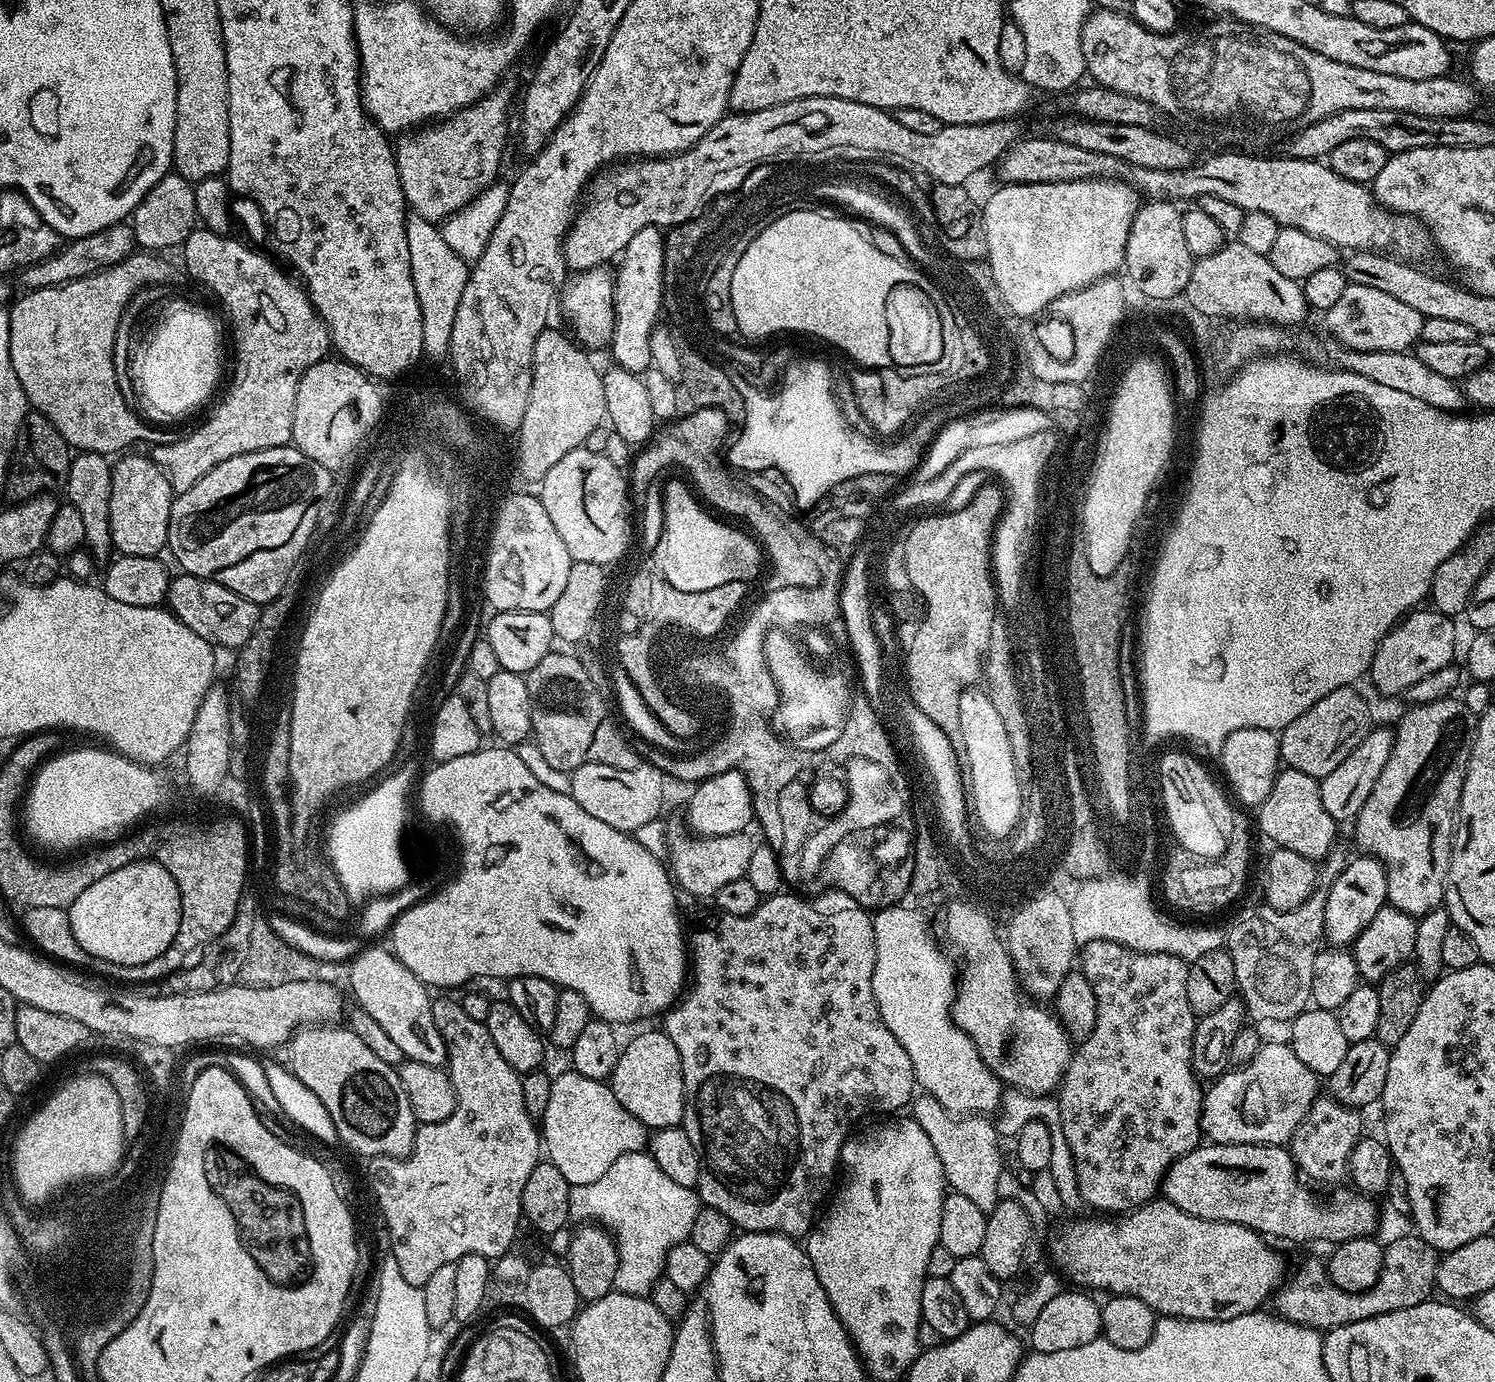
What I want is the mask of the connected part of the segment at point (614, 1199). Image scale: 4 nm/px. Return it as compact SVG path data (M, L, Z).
M647 1151L627 1152L612 1163L610 1170L602 1174L596 1182L577 1184L570 1194L569 1217L576 1222L595 1222L612 1233L618 1250L618 1266L616 1267L615 1291L648 1296L656 1281L664 1274L664 1263L675 1244L683 1244L689 1239L694 1230L694 1218L698 1218L702 1201L696 1188L678 1186L667 1176L662 1166L654 1162Z

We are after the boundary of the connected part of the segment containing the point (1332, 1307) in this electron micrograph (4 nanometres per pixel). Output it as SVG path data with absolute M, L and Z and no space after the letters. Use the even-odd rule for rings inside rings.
M1409 1234L1397 1240L1387 1241L1384 1250L1384 1265L1378 1282L1365 1292L1351 1292L1334 1286L1328 1276L1325 1261L1308 1260L1296 1273L1289 1275L1276 1289L1270 1304L1275 1315L1317 1330L1331 1330L1350 1322L1362 1322L1366 1318L1378 1318L1378 1314L1390 1314L1394 1310L1406 1310L1429 1299L1436 1288L1436 1271L1441 1253L1421 1236Z

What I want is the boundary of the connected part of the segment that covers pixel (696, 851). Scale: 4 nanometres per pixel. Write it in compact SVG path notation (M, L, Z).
M744 832L722 834L721 836L697 836L687 834L674 839L670 844L670 875L681 889L685 888L692 896L715 897L722 886L734 882L747 873L750 854L754 854L756 844Z

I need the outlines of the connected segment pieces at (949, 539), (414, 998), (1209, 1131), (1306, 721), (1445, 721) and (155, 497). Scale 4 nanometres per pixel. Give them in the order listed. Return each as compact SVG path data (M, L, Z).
M984 484L969 504L960 510L945 511L944 516L921 518L919 528L916 528L911 543L908 544L908 558L905 561L905 569L910 573L911 579L923 588L924 597L927 597L929 603L923 631L908 644L906 651L908 689L922 713L946 734L956 752L957 762L968 762L962 742L960 699L965 688L973 687L981 679L979 658L988 639L992 604L998 600L992 568L993 533L1005 509L1006 496L1001 485L996 484Z
M361 947L347 965L347 987L352 987L358 1007L366 1010L366 1014L375 1018L378 1026L390 1034L404 1057L414 1062L426 1062L430 1066L441 1066L447 1061L448 1047L438 1034L438 1026L434 1026L430 989L418 977L410 974L410 970L406 970L395 952L384 948Z
M1267 1041L1251 1062L1229 1069L1207 1087L1201 1131L1216 1144L1285 1145L1320 1094L1318 1083L1319 1076L1294 1054L1289 1043Z
M1352 686L1339 688L1326 694L1326 698L1318 698L1318 702L1310 706L1310 710L1304 711L1301 716L1294 718L1294 722L1290 722L1290 726L1283 728L1279 733L1280 759L1287 767L1323 778L1330 774L1330 770L1342 766L1342 761L1348 757L1350 750L1354 750L1354 746L1358 746L1358 742L1368 736L1374 724L1368 713L1367 702L1356 690Z
M1449 698L1432 701L1429 704L1413 704L1407 709L1409 712L1400 720L1400 725L1395 725L1394 750L1390 754L1390 762L1386 762L1386 770L1382 770L1382 778L1374 784L1374 790L1370 792L1370 798L1366 798L1366 806L1356 815L1354 827L1356 827L1356 840L1361 844L1363 851L1369 856L1375 856L1384 861L1384 868L1388 872L1388 904L1391 907L1402 910L1414 917L1425 916L1430 910L1441 907L1444 904L1444 891L1448 886L1448 871L1452 861L1454 847L1454 828L1452 832L1452 820L1457 819L1460 799L1462 798L1463 786L1466 782L1467 770L1470 766L1470 754L1476 741L1477 713L1471 712L1464 704L1463 699Z
M124 454L119 457L120 461L115 461L112 469L112 497L110 498L110 534L112 535L113 549L122 556L154 556L159 557L160 551L163 553L168 547L168 523L170 522L170 510L172 509L172 502L174 493L170 482L166 478L166 474L161 468L152 461L151 455L144 454L144 456L128 456L132 454Z

